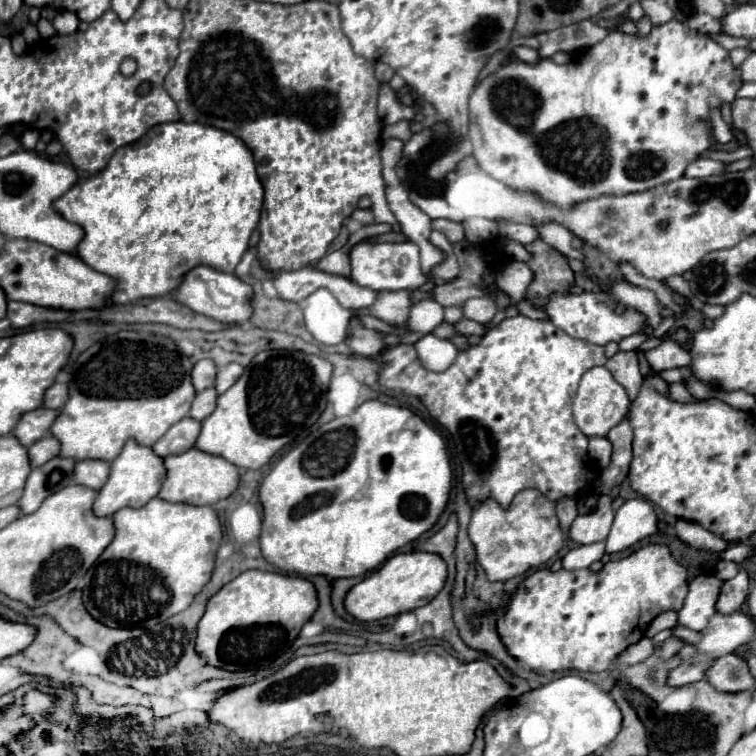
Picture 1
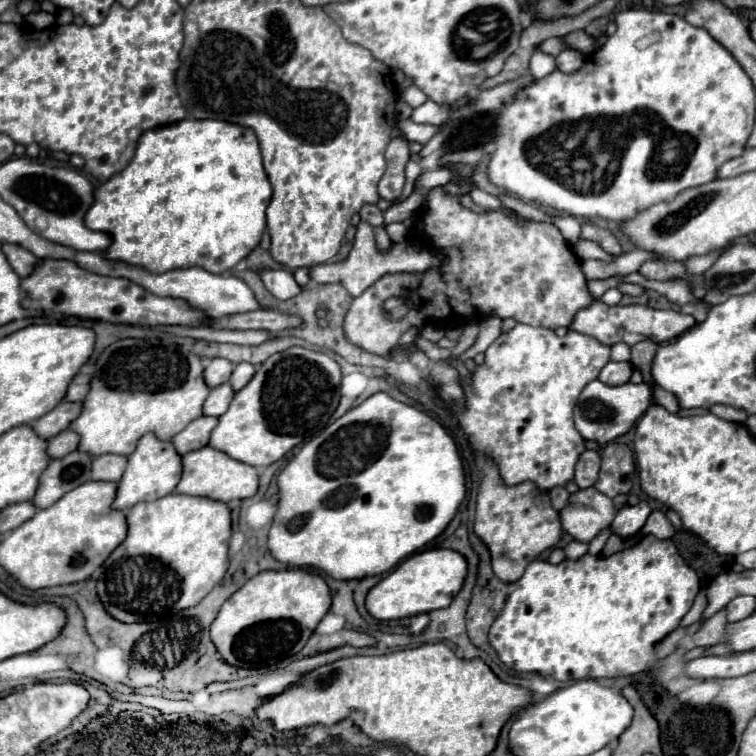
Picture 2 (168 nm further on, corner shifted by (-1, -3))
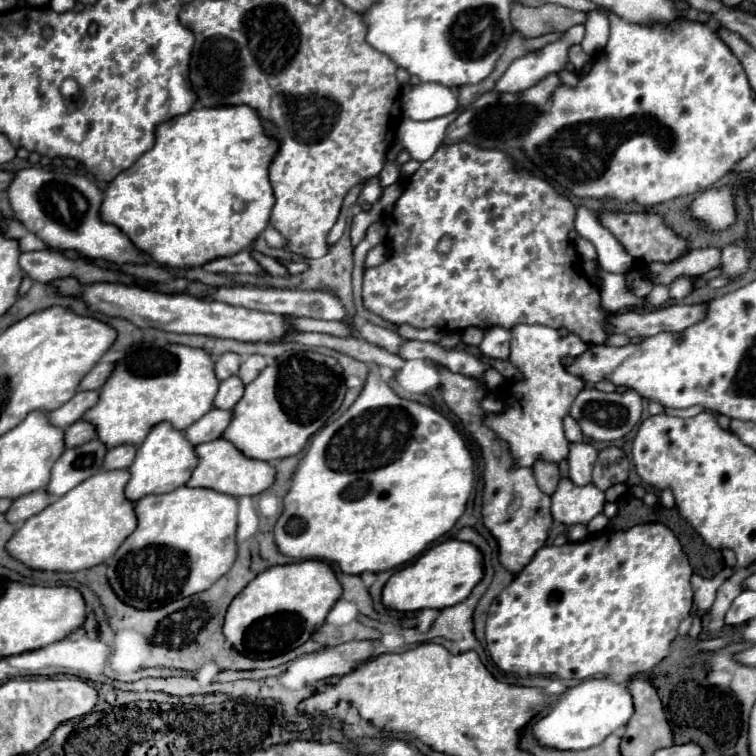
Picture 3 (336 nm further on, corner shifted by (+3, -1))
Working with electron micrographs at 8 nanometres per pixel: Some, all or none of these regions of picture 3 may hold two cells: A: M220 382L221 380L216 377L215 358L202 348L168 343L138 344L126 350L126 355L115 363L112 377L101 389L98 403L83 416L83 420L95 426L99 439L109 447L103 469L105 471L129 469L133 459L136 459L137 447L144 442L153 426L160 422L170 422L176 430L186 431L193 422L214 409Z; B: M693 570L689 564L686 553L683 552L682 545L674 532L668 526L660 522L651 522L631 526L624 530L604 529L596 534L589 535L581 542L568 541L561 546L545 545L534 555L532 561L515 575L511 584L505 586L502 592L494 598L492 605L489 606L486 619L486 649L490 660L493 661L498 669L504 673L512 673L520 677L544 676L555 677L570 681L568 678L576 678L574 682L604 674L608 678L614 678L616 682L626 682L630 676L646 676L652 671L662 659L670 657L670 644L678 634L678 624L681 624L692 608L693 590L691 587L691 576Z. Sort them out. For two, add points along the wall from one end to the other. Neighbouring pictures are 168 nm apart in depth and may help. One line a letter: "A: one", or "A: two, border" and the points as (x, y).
A: two, border (137, 446), (132, 443), (119, 443), (109, 449)
B: one

